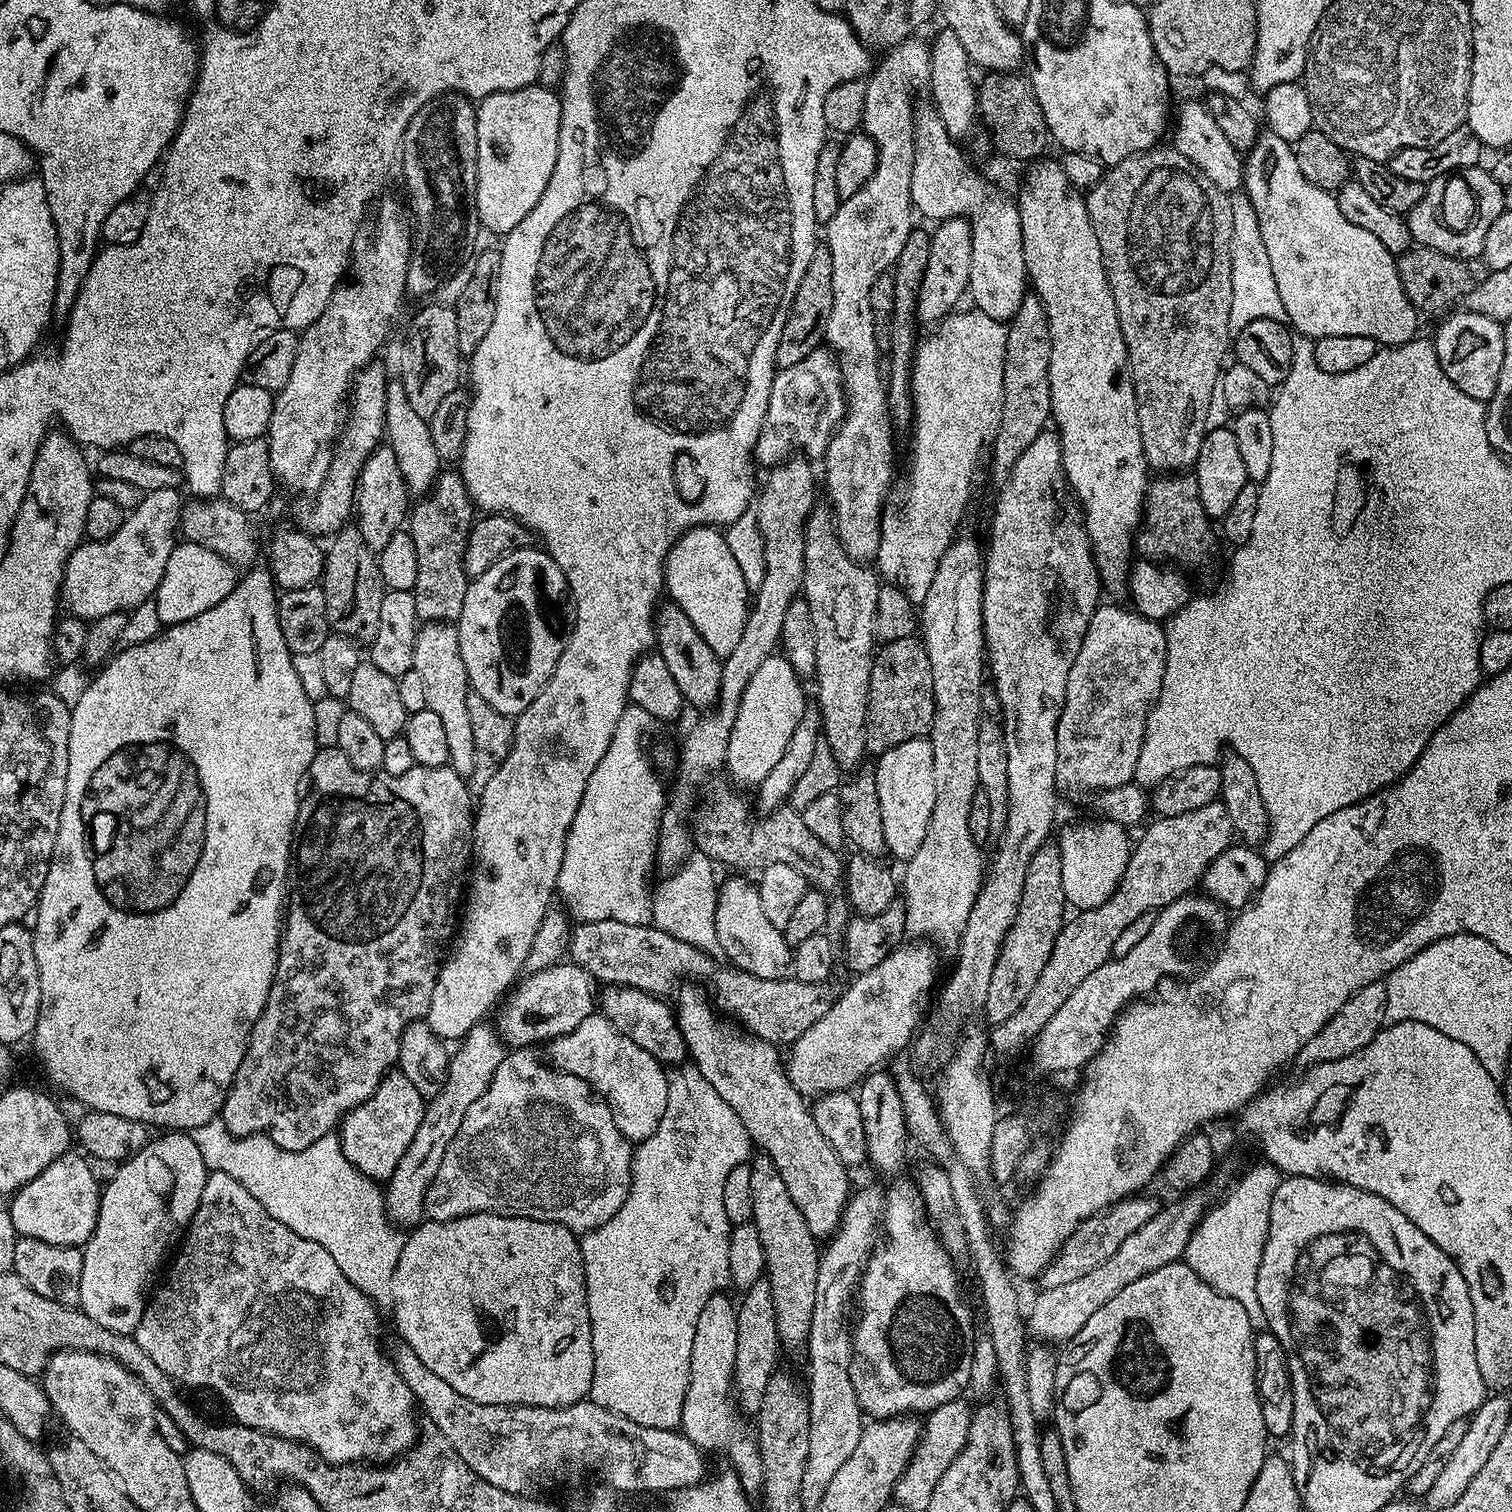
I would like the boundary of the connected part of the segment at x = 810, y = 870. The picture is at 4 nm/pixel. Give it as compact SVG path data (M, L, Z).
M716 788L694 813L694 844L717 865L729 864L732 870L766 866L794 866L802 878L806 878L813 889L832 894L843 885L845 861L840 860L837 849L825 846L806 827L803 815L791 806L781 806L763 817L760 828L752 828L752 816L748 804L735 792L737 789Z

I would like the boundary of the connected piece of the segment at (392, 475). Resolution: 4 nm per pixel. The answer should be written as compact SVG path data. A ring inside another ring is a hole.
M387 446L375 448L368 455L356 483L354 524L360 529L366 545L372 552L378 554L382 546L386 546L386 542L390 542L390 538L394 538L394 534L405 527L409 516L410 493L402 478L402 470L398 468L398 458L394 458L392 448Z

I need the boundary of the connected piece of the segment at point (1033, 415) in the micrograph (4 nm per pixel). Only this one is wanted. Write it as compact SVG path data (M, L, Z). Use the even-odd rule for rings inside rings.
M1025 294L1012 319L1007 321L1004 373L1002 374L1002 410L992 448L992 476L996 482L1008 479L1022 450L1049 427L1050 402L1050 326L1044 301L1035 294Z

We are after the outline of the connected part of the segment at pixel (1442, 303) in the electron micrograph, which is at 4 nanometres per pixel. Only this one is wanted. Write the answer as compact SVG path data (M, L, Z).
M1413 246L1407 252L1399 253L1396 256L1396 269L1402 282L1402 290L1406 290L1406 298L1421 313L1443 313L1459 305L1470 294L1470 290L1478 290L1478 286L1482 286L1490 271L1484 265L1483 259L1454 258L1450 254L1442 254L1423 246Z

